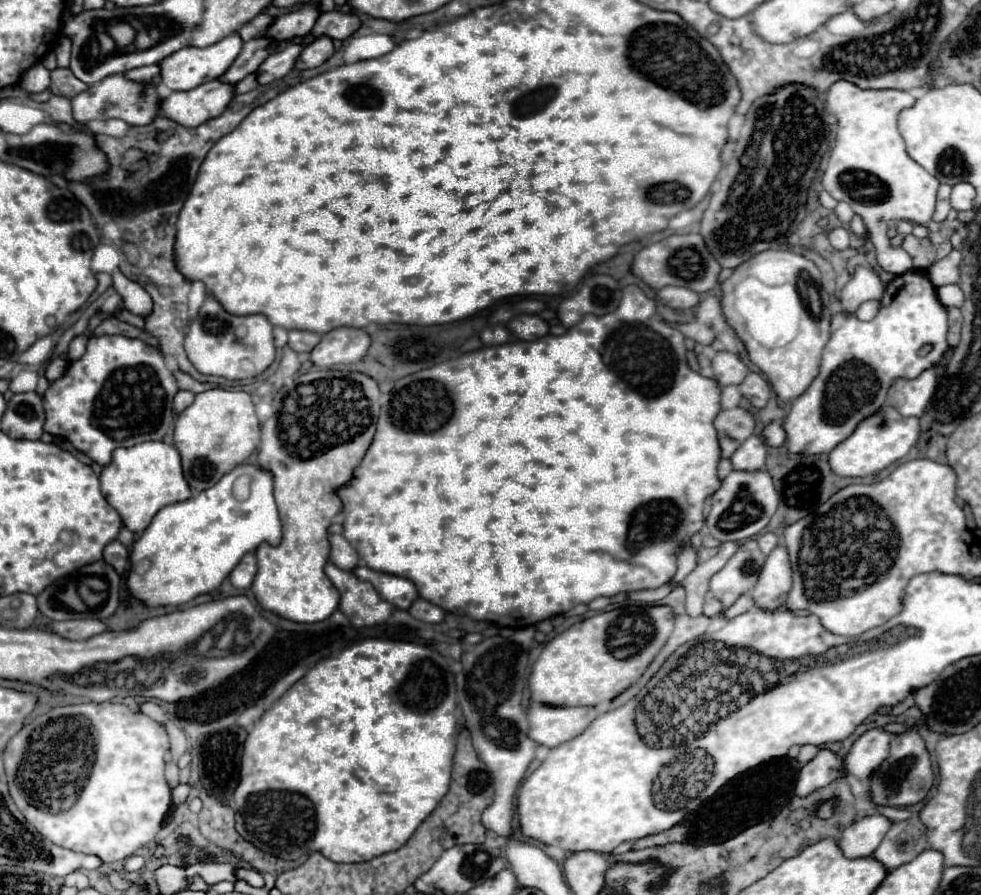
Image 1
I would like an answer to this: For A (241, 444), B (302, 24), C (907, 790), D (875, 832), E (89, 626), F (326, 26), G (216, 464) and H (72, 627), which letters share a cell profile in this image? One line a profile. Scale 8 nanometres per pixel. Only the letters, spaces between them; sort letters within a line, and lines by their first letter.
A G
B
C
D
E H
F

